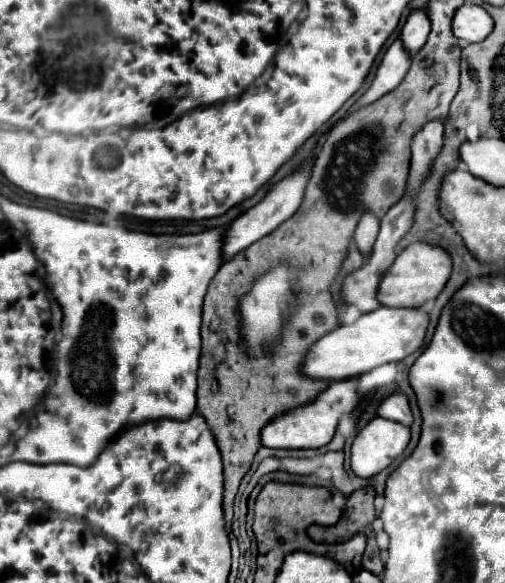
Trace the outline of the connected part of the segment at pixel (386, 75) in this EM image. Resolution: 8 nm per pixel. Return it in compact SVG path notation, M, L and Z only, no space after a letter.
M395 39L389 49L385 51L381 63L379 63L379 69L377 69L377 75L375 75L375 81L371 83L369 91L349 109L355 111L367 103L373 103L377 101L379 97L383 97L385 93L393 91L405 77L405 73L409 71L411 67L411 61L413 61L413 55L409 55L409 51L405 51L401 39Z

